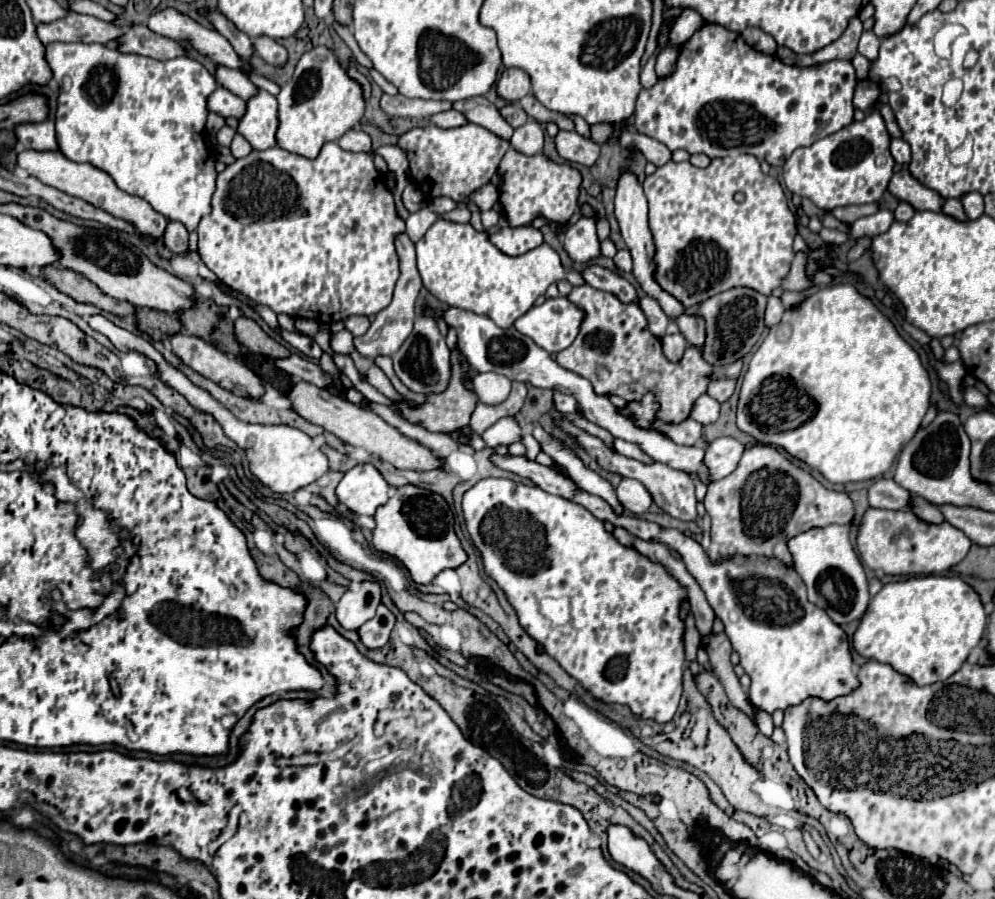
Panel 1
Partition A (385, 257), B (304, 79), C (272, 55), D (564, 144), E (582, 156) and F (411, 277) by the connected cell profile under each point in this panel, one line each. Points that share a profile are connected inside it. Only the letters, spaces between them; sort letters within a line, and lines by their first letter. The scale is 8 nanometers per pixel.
A
B
C
D E
F

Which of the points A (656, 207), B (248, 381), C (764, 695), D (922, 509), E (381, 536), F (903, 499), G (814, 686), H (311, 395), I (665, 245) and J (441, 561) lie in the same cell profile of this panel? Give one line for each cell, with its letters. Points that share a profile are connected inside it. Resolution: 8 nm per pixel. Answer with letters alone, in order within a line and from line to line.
A I
B
C G
D
E J
F
H

